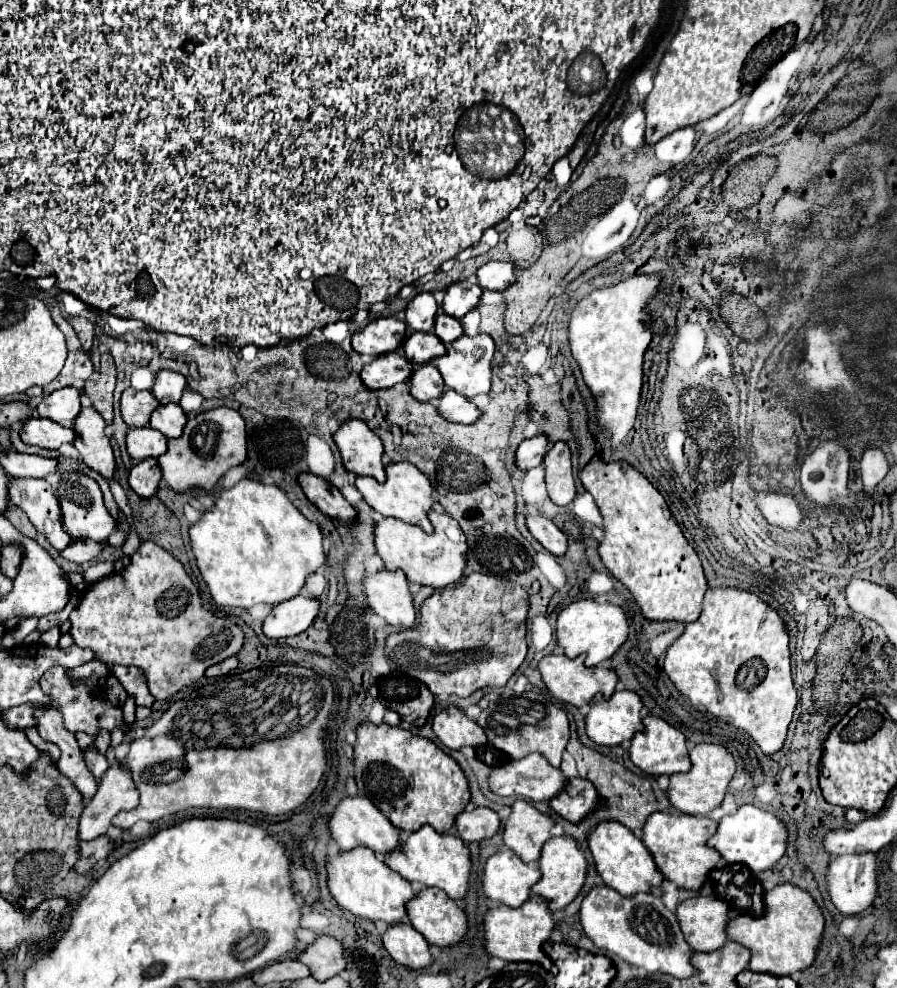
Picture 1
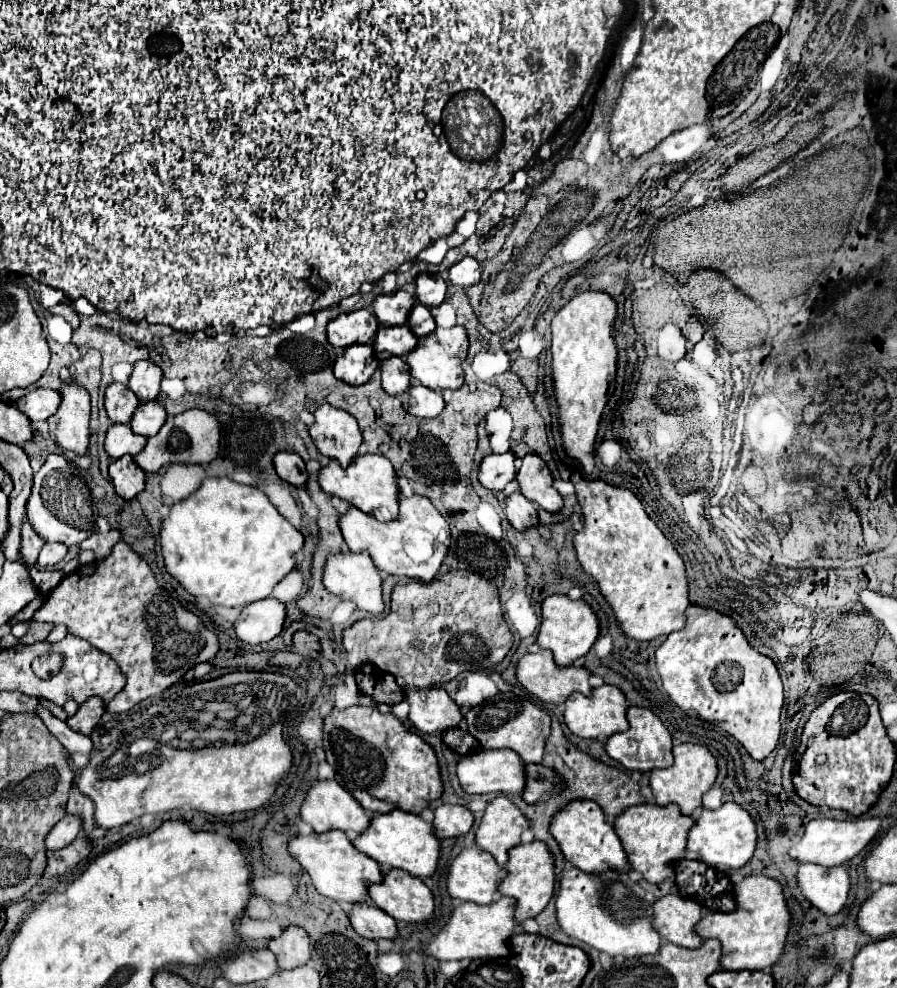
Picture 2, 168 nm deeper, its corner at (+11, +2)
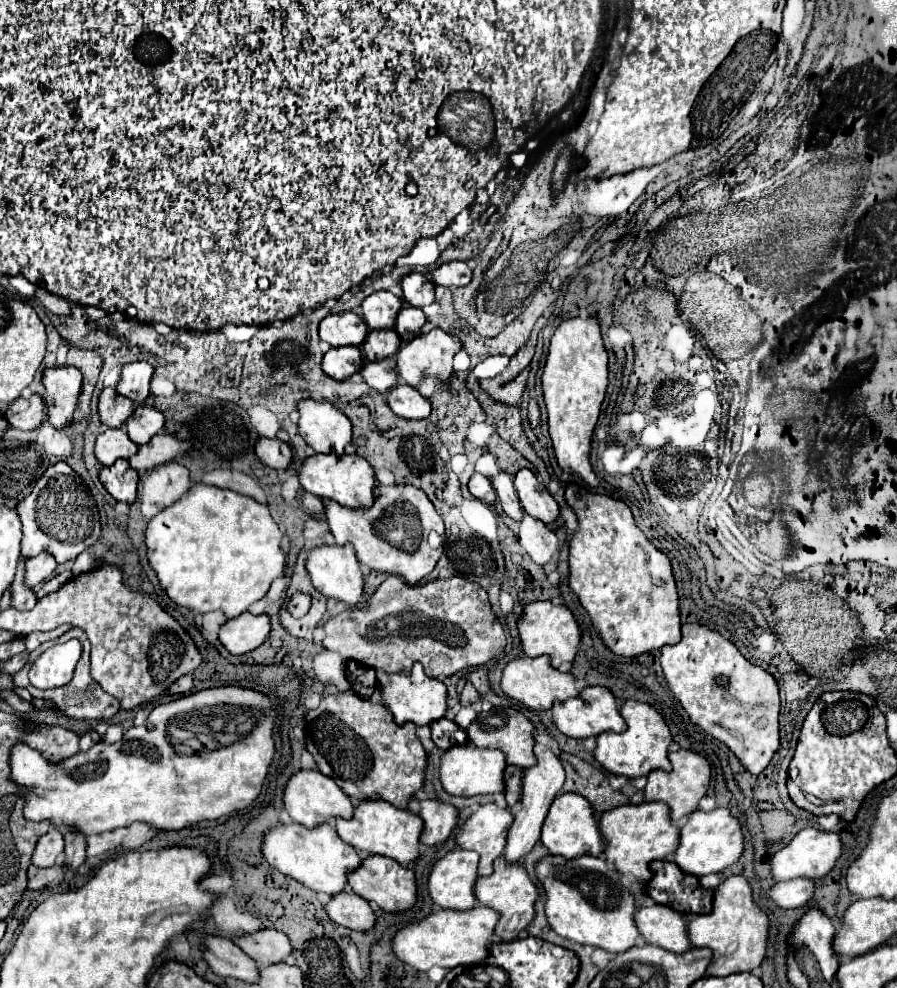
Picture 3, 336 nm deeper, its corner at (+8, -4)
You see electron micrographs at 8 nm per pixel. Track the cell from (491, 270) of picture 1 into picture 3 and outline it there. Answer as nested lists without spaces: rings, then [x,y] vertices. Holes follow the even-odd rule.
[[[450,261],[450,263],[442,263],[440,267],[436,267],[430,273],[430,277],[436,285],[464,287],[472,279],[472,269],[464,261]]]

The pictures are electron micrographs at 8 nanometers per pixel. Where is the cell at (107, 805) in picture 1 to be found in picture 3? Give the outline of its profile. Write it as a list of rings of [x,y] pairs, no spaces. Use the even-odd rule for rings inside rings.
[[[50,829],[46,835],[42,835],[36,843],[36,849],[32,853],[32,865],[36,867],[52,867],[64,851],[64,837],[60,831]]]

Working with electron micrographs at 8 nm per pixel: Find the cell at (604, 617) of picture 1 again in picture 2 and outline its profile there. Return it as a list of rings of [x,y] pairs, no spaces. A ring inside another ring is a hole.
[[[551,595],[541,603],[541,615],[543,621],[537,645],[541,649],[553,651],[557,665],[573,665],[575,659],[587,655],[599,637],[599,619],[585,601],[573,601],[567,595]]]

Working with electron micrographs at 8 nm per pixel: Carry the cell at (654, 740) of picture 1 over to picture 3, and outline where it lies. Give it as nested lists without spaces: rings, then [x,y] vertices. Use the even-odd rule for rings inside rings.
[[[624,701],[620,707],[620,715],[624,717],[628,729],[624,733],[612,733],[606,731],[596,737],[596,749],[594,749],[594,759],[608,771],[616,775],[624,775],[628,779],[648,775],[654,769],[670,769],[670,761],[666,757],[668,745],[672,741],[670,729],[664,721],[664,717],[648,703],[642,701]]]

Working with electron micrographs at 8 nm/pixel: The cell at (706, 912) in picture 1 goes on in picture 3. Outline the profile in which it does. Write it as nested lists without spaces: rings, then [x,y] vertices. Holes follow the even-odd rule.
[[[642,907],[634,915],[634,923],[644,941],[650,945],[658,945],[672,953],[684,953],[690,949],[686,921],[678,911],[670,911],[670,907]]]

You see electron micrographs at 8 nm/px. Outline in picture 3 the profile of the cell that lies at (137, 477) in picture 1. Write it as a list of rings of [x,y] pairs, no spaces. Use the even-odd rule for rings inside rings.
[[[120,459],[108,469],[102,467],[100,469],[100,483],[116,501],[134,503],[136,487],[138,487],[138,473],[128,465],[128,461]]]

